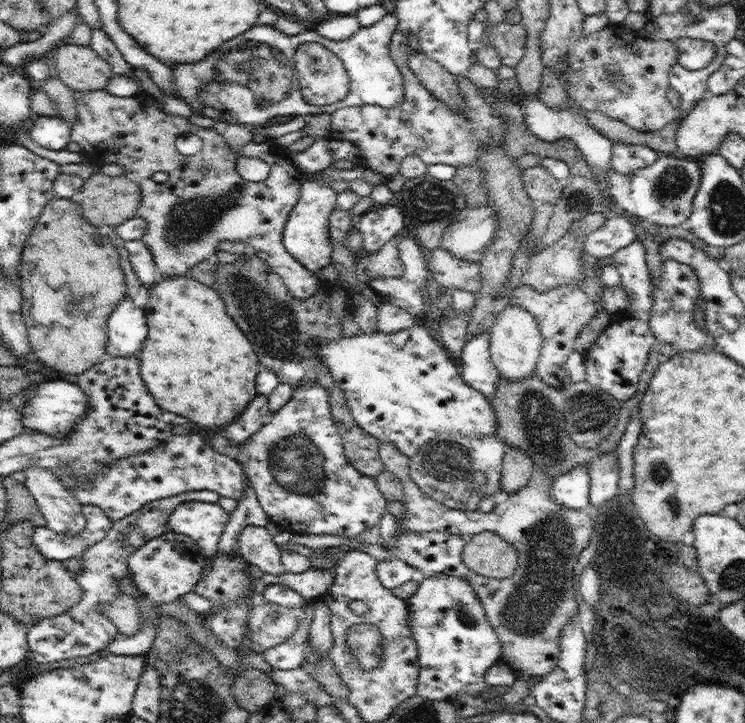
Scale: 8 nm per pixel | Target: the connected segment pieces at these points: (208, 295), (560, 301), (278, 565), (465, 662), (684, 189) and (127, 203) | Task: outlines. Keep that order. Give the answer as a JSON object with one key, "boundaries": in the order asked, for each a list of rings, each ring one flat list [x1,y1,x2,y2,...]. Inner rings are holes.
{"boundaries":[[[188,274,166,277,151,286,143,309,149,331,139,354,140,375,166,416,185,416,206,430,218,430,236,420,236,416,246,410,248,402,259,394,254,384,258,366,261,368,262,365,258,364,256,352,248,338,242,334,230,315,226,314,226,304,220,293]],[[571,283,557,286,548,292,538,292,522,284,512,291,508,305,520,305,537,318,543,345,534,374,548,385,564,390,570,384,564,363,568,360,568,355,575,350,575,342,582,328,596,316,598,304,590,300,580,286]],[[250,525,239,534,239,556,250,565,256,565,264,573,284,575,286,567,281,563,281,549,272,541,266,527]],[[438,575,436,577,419,577,418,591,408,599,408,626,412,631,412,640,418,648,419,679,417,694,429,699,448,700,463,692,481,694,487,687,484,681,486,670,501,661,502,644,494,627,488,622,486,611,478,601,472,585,467,579]],[[664,155,646,169,636,170,631,176,614,169,606,175,605,187,611,199,625,211,640,216,645,222,660,226,678,226,692,214,693,198,700,183,700,163,687,160,686,156]],[[96,170,83,184,81,192,83,198,79,206,82,208,82,216,93,224,93,227,109,225,117,228,119,224,136,216,137,210,142,206,141,186,124,175,106,176,104,172]]]}

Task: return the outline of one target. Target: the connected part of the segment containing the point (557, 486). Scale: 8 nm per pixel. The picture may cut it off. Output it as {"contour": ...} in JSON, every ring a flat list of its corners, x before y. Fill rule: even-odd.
{"contour":[[588,462,575,466,570,472,554,479,552,500,561,507,582,510,590,505,590,481]]}

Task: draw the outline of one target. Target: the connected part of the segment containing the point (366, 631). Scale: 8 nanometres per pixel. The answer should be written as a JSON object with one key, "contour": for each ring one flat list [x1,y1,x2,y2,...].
{"contour":[[356,624,356,626,349,628,347,634,350,653,356,657,357,663,366,672,374,670,382,659,380,629,372,626,372,624]]}

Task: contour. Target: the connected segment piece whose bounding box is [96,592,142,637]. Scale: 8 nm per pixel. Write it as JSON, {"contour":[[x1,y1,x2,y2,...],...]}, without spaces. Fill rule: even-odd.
{"contour":[[122,592,112,603,98,603,96,610,128,637,134,637,142,629,142,616,136,600,131,595]]}

